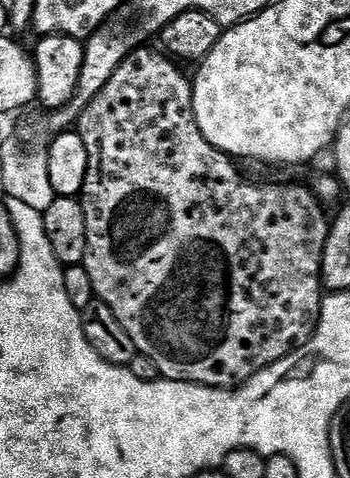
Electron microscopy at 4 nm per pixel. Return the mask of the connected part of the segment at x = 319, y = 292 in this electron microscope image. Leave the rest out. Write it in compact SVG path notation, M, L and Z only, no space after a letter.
M150 48L133 50L126 57L124 64L120 64L120 68L116 68L116 76L112 76L112 80L108 80L108 84L104 84L100 96L96 96L92 100L92 104L88 104L88 108L84 108L84 112L78 117L76 123L76 133L82 137L84 144L88 147L88 176L84 180L84 188L80 195L80 201L84 208L84 220L88 224L88 248L84 252L82 265L86 267L97 301L108 304L108 308L112 308L112 312L116 312L116 320L120 320L120 324L124 324L124 329L128 332L128 336L132 336L138 353L148 356L148 360L152 360L152 364L156 364L158 373L163 379L172 382L197 382L200 386L224 386L227 388L241 386L243 382L247 382L249 378L256 376L264 368L276 364L276 360L288 356L299 346L303 346L314 335L314 330L318 327L318 321L322 315L322 299L324 297L322 257L326 241L330 235L331 219L326 218L327 207L319 202L317 193L313 189L301 190L298 186L257 186L256 183L249 182L238 171L239 163L235 159L231 158L229 154L225 154L224 151L216 149L212 144L208 144L208 140L204 140L194 115L194 83L188 76L186 78L181 70L183 67L175 59L163 53L161 49L146 49Z

